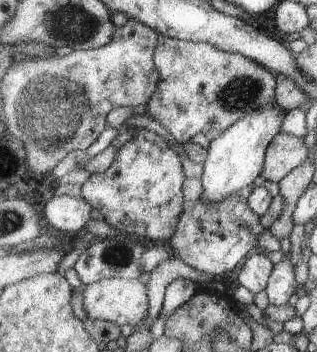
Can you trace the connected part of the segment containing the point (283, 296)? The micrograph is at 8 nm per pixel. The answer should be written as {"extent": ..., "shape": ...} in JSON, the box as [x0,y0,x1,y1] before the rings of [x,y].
{"extent":[265,257,298,306],"shape":[[[290,257],[275,264],[265,290],[269,302],[276,306],[284,306],[298,292],[294,264]]]}

